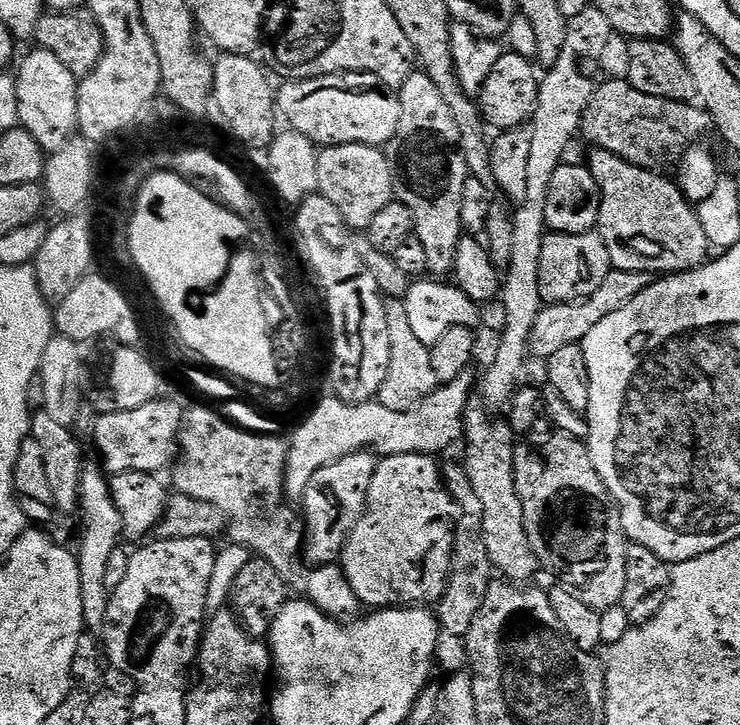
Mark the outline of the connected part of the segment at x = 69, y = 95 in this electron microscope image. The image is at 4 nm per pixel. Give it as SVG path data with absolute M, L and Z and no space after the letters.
M36 46L33 49L24 61L19 61L20 69L14 72L16 119L19 127L26 129L45 153L51 154L68 143L77 131L78 78L70 74L70 70L66 70L66 66L62 66L62 62L58 62L58 58L54 58L54 54L50 54L45 48Z

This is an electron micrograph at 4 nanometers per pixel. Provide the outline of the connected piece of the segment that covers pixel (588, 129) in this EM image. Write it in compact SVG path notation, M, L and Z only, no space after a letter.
M614 79L618 80L604 80L585 106L582 136L592 143L593 149L601 148L640 168L651 169L656 152L679 153L695 145L700 140L699 136L710 128L710 117L703 107L691 108L688 102L654 98L634 90L627 79Z

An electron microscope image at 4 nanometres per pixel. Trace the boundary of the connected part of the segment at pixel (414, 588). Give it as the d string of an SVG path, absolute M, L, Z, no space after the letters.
M418 454L385 456L370 478L364 513L338 561L350 590L369 609L432 606L446 590L458 517L434 461Z

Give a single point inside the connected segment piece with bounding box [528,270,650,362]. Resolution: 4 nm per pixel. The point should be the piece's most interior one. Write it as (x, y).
(557, 325)

